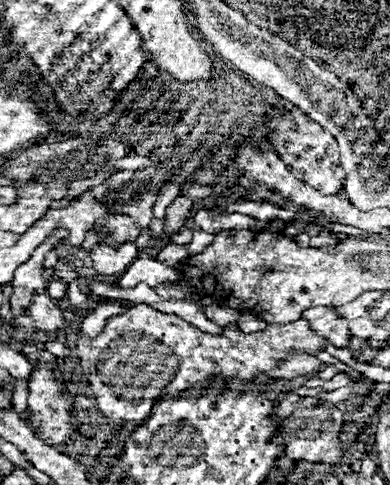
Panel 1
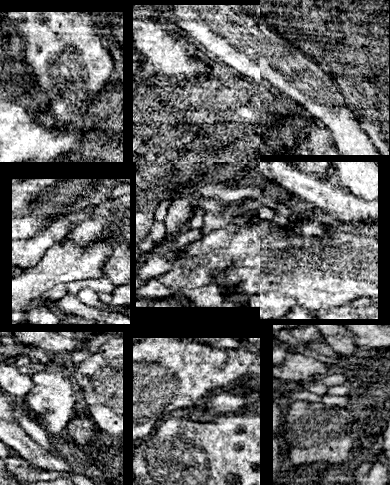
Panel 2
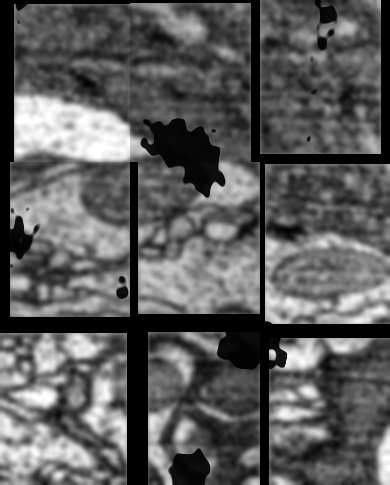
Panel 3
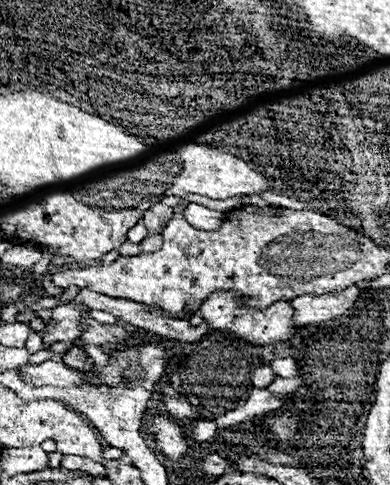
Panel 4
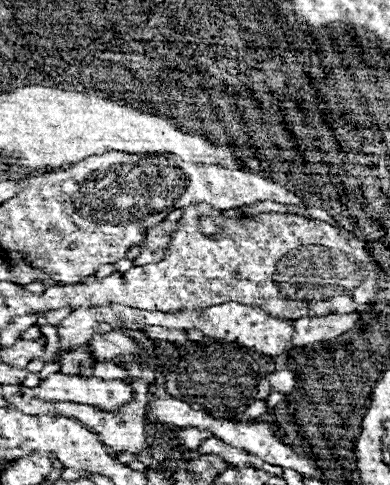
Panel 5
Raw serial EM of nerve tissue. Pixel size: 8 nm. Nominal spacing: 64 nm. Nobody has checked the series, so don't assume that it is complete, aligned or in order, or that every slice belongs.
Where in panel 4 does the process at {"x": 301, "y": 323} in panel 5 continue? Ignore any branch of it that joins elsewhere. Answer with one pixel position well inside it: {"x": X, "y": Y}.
{"x": 311, "y": 309}

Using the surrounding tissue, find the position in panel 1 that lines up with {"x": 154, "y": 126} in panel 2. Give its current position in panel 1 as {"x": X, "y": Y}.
{"x": 165, "y": 115}

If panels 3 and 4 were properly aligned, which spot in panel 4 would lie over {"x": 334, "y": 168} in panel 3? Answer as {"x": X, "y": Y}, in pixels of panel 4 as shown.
{"x": 313, "y": 150}

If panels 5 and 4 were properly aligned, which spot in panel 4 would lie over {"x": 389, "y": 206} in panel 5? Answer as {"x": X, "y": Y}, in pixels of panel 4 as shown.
{"x": 381, "y": 198}

